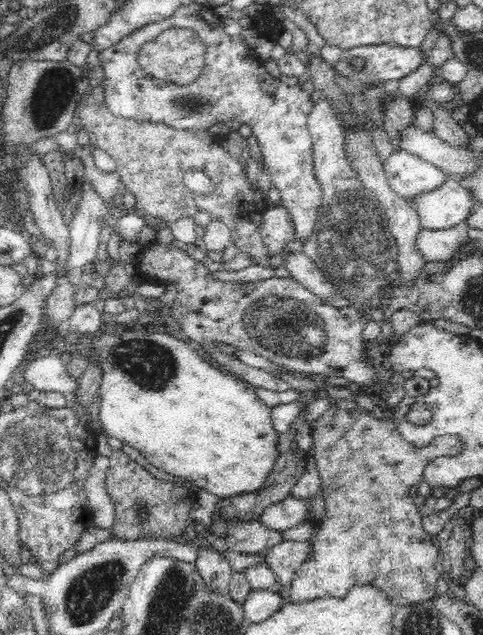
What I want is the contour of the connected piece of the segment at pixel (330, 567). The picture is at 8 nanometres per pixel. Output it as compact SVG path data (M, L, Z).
M329 407L327 411L321 414L321 417L310 424L310 428L314 448L312 458L314 459L317 471L321 476L321 489L323 497L325 497L326 512L323 522L313 523L317 533L309 541L311 542L311 554L309 554L309 558L297 568L293 580L291 580L289 586L286 587L286 599L291 603L295 603L295 605L325 598L343 599L347 596L350 588L353 588L353 586L367 585L373 585L379 587L380 590L384 590L397 606L411 605L413 603L421 602L421 600L429 600L429 598L433 598L437 580L441 578L441 572L443 572L443 566L441 566L443 557L439 556L440 551L433 545L433 538L428 536L427 532L425 532L422 524L424 517L420 513L420 510L417 509L417 506L413 504L409 492L413 490L413 487L418 486L420 482L424 480L424 469L431 459L441 455L459 454L461 452L461 440L453 435L444 435L437 437L429 446L417 448L401 436L401 433L397 430L397 426L395 426L392 418L386 419L385 416L380 419L375 418L371 416L366 409L361 408L358 408L357 412L347 412L347 410L343 410L343 408Z

